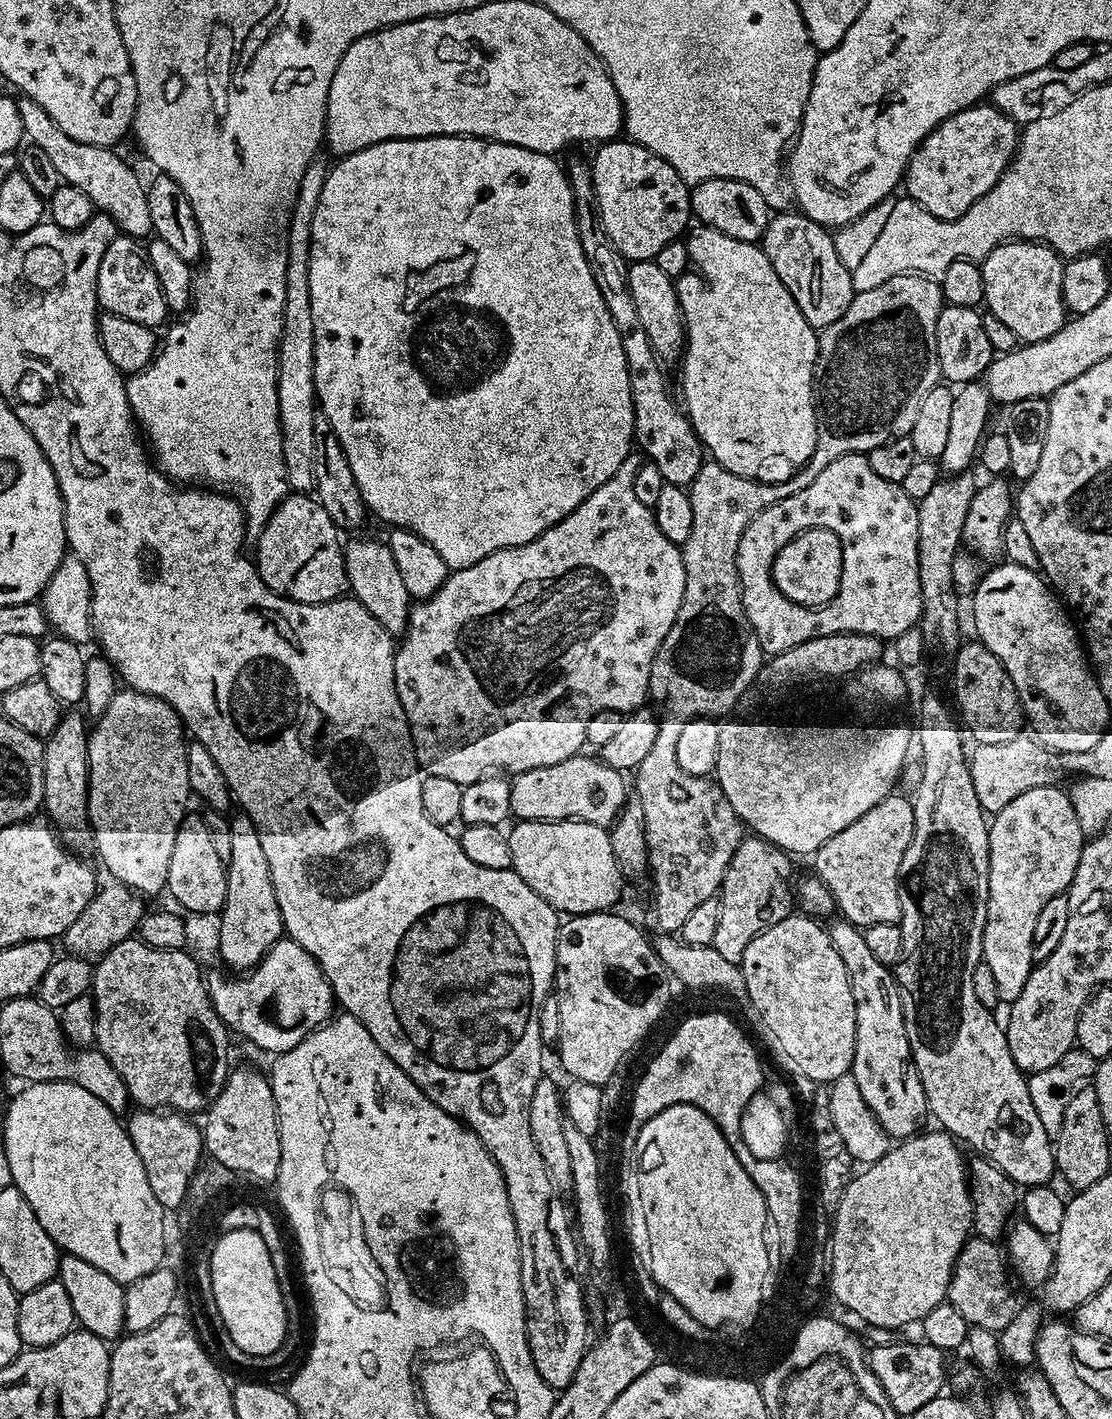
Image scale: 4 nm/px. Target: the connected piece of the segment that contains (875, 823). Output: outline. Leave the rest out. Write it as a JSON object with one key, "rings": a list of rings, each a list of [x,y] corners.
{"rings":[[[893,794],[878,802],[858,822],[850,822],[846,830],[834,834],[814,854],[815,875],[820,877],[834,898],[839,915],[849,924],[863,930],[878,922],[899,924],[902,902],[898,898],[898,878],[902,854],[914,838],[914,810],[906,795]]]}

